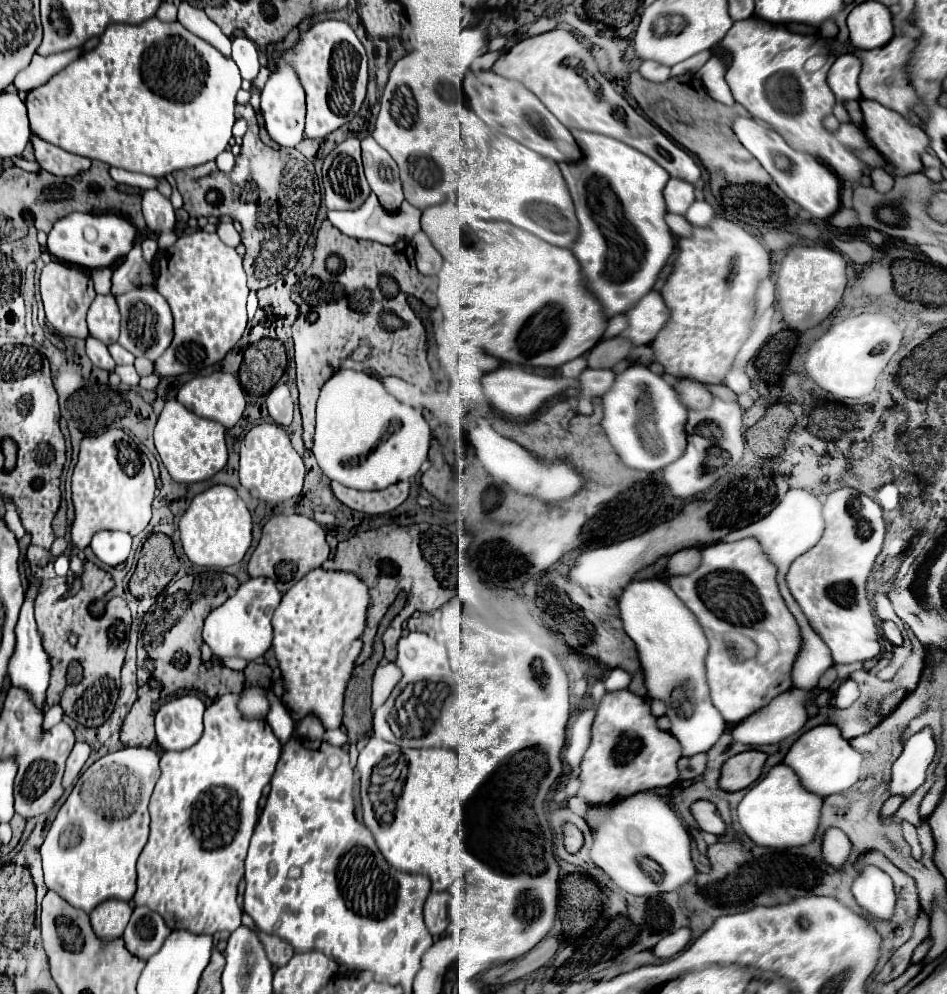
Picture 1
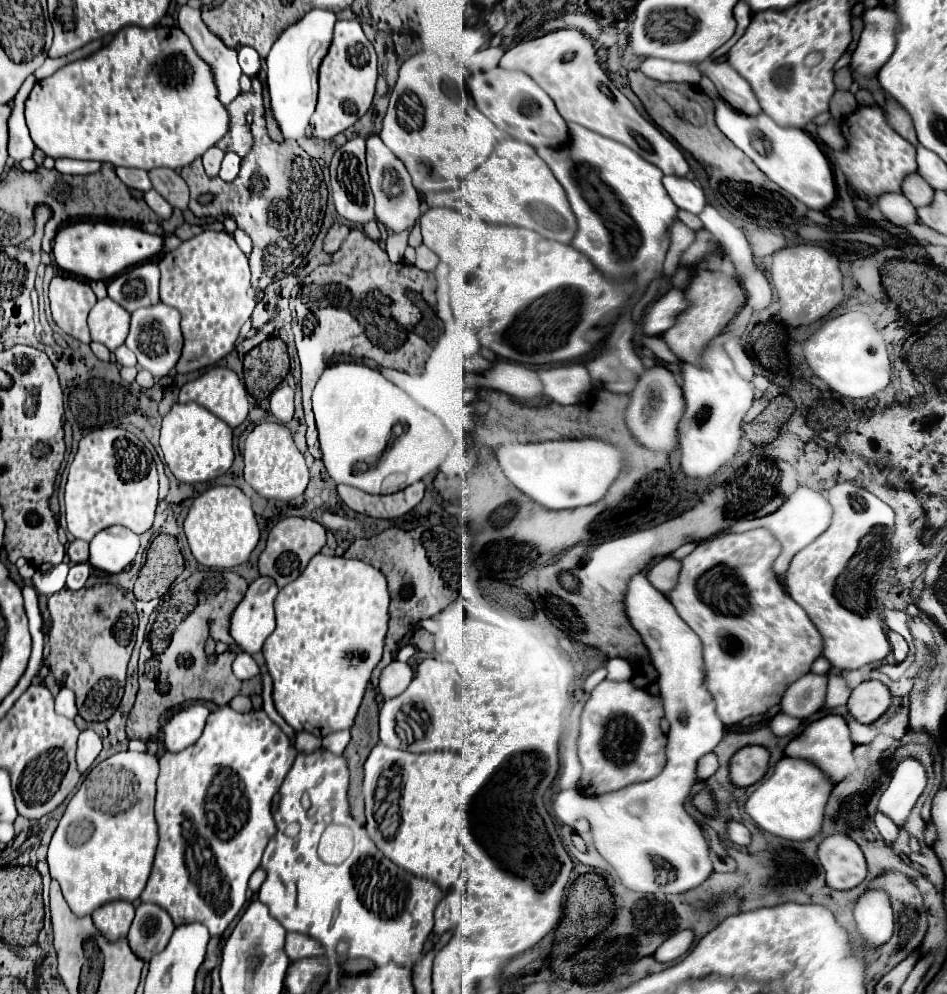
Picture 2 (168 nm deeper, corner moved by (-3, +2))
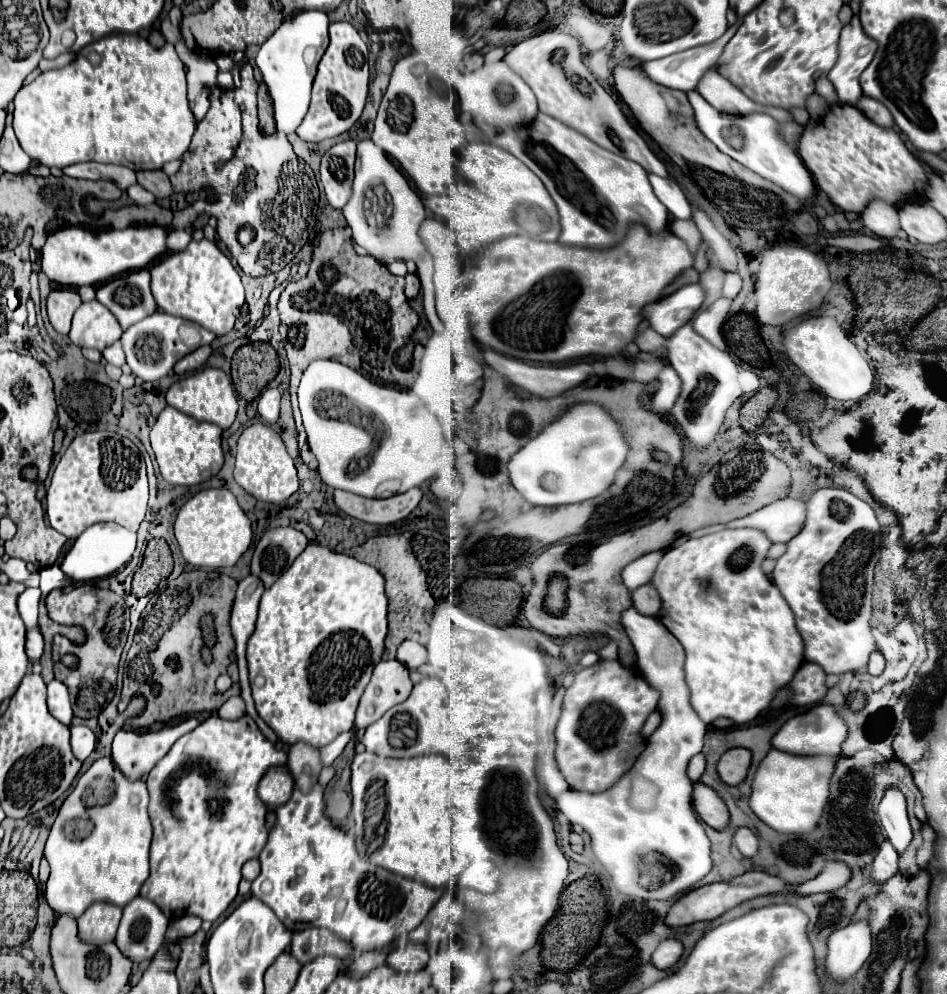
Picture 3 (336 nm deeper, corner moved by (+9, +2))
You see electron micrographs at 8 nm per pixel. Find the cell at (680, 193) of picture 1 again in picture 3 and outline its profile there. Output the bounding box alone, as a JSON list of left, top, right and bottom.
[649,174,693,220]

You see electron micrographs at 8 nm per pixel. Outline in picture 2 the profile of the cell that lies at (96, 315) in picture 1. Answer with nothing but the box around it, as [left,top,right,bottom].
[89,298,129,352]

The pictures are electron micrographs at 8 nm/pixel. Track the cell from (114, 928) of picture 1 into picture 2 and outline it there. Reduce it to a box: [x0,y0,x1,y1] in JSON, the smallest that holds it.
[91,902,135,942]

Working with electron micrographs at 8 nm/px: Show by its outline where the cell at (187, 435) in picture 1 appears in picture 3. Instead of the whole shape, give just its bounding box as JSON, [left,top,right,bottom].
[151,406,223,486]

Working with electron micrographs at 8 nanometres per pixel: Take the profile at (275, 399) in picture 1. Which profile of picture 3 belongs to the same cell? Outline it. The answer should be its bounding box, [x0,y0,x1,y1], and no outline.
[259,388,281,424]

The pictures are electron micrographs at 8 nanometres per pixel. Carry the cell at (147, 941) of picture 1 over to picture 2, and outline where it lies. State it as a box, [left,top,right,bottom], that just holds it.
[127,902,175,962]

